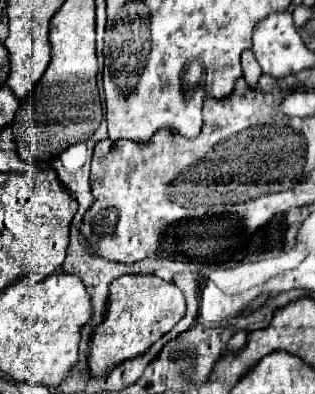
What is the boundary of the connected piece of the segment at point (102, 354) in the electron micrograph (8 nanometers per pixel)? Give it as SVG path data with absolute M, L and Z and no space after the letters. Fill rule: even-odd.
M126 274L110 284L108 310L102 324L92 330L88 346L88 368L94 376L108 374L124 360L144 354L160 336L172 330L186 312L186 302L180 288L154 274Z

